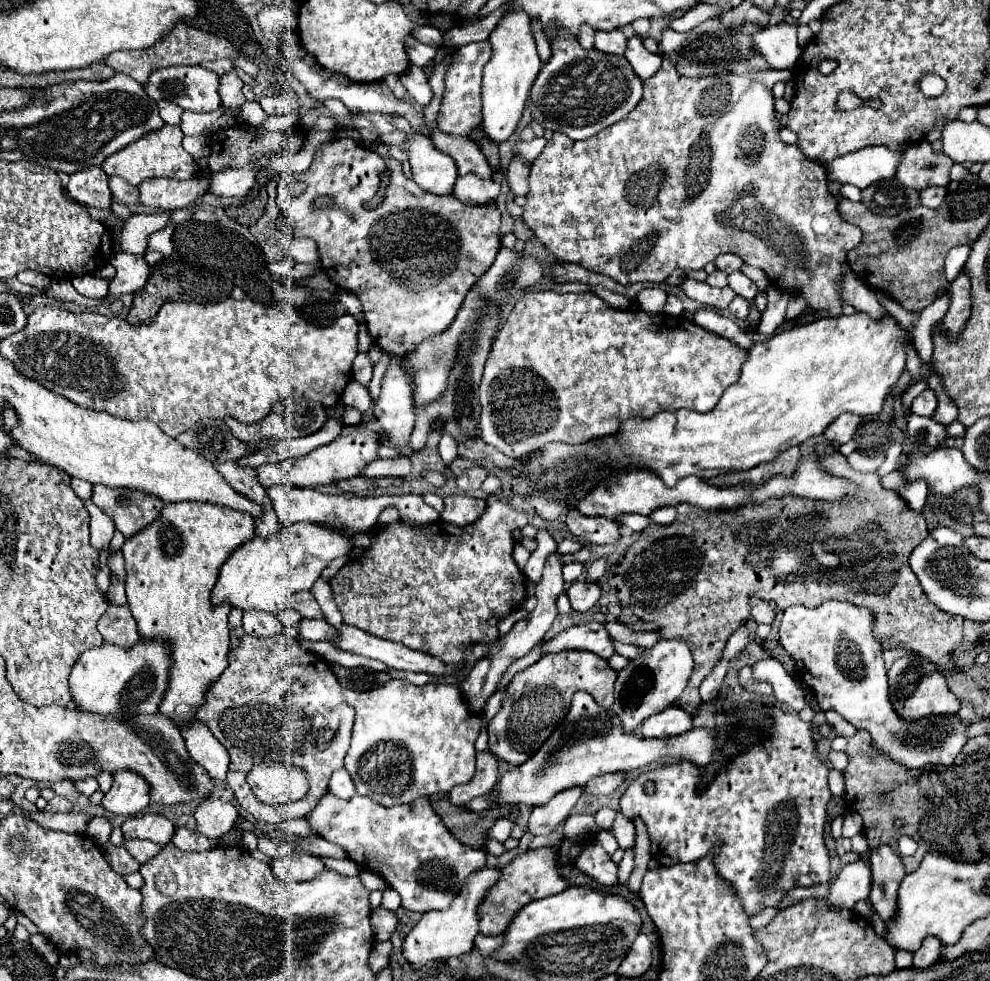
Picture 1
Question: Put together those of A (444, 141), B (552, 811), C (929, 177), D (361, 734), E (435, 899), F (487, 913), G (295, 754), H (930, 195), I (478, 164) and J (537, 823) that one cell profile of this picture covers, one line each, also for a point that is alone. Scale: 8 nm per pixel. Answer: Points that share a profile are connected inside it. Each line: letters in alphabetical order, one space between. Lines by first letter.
A I
B J
C
D
E
F
G
H

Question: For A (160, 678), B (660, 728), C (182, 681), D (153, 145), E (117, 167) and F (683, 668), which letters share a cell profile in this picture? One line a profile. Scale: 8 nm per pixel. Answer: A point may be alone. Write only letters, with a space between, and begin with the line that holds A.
A
B
C
D E
F

